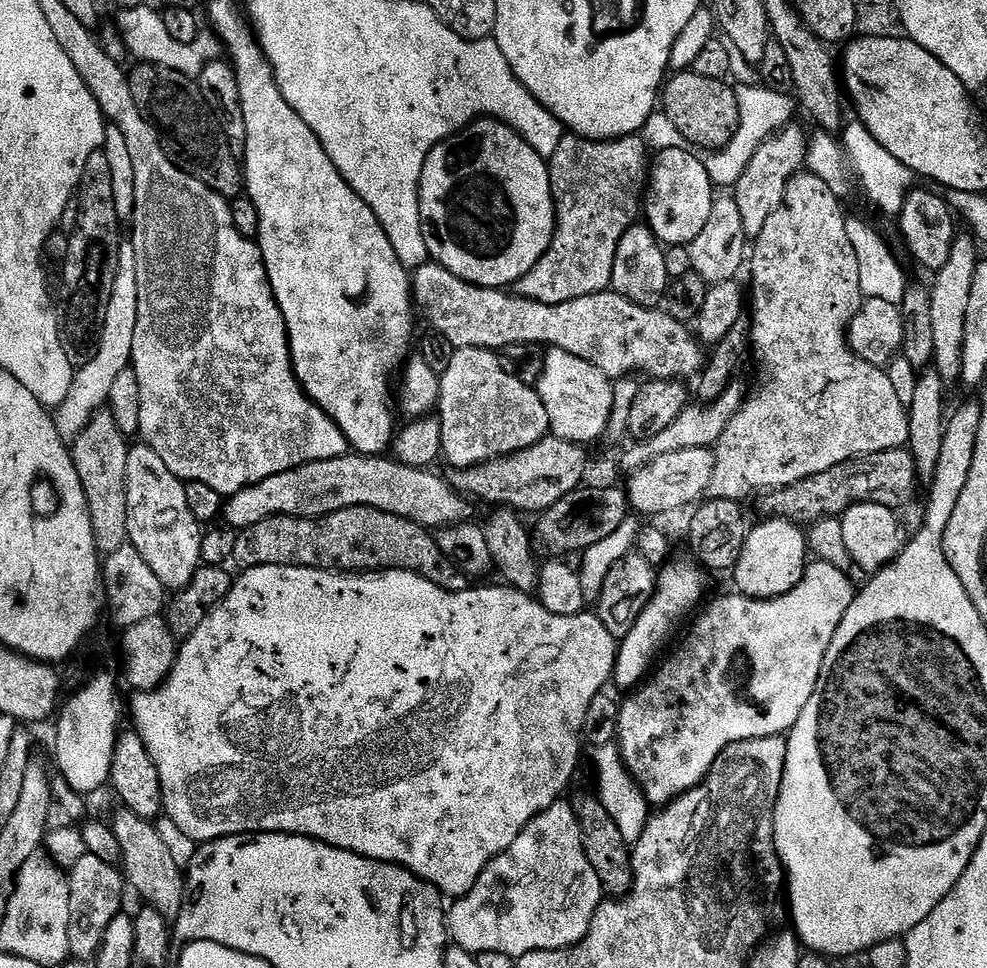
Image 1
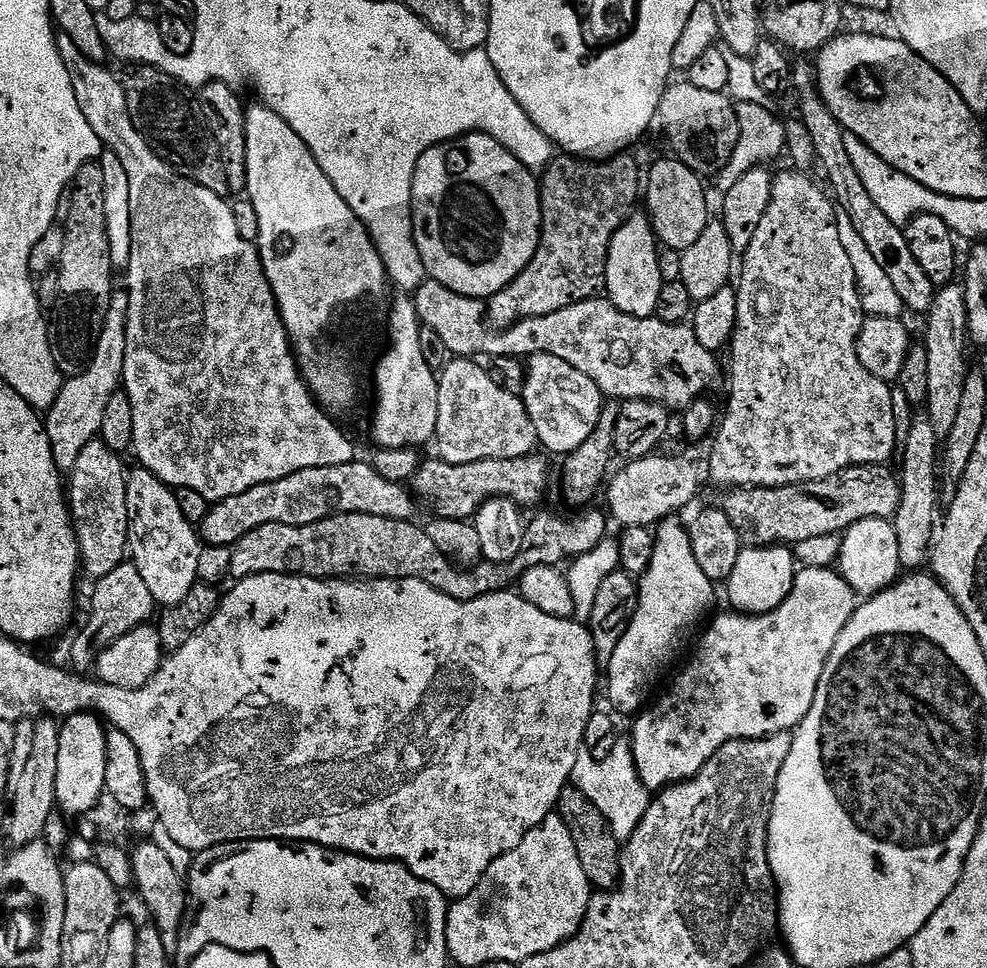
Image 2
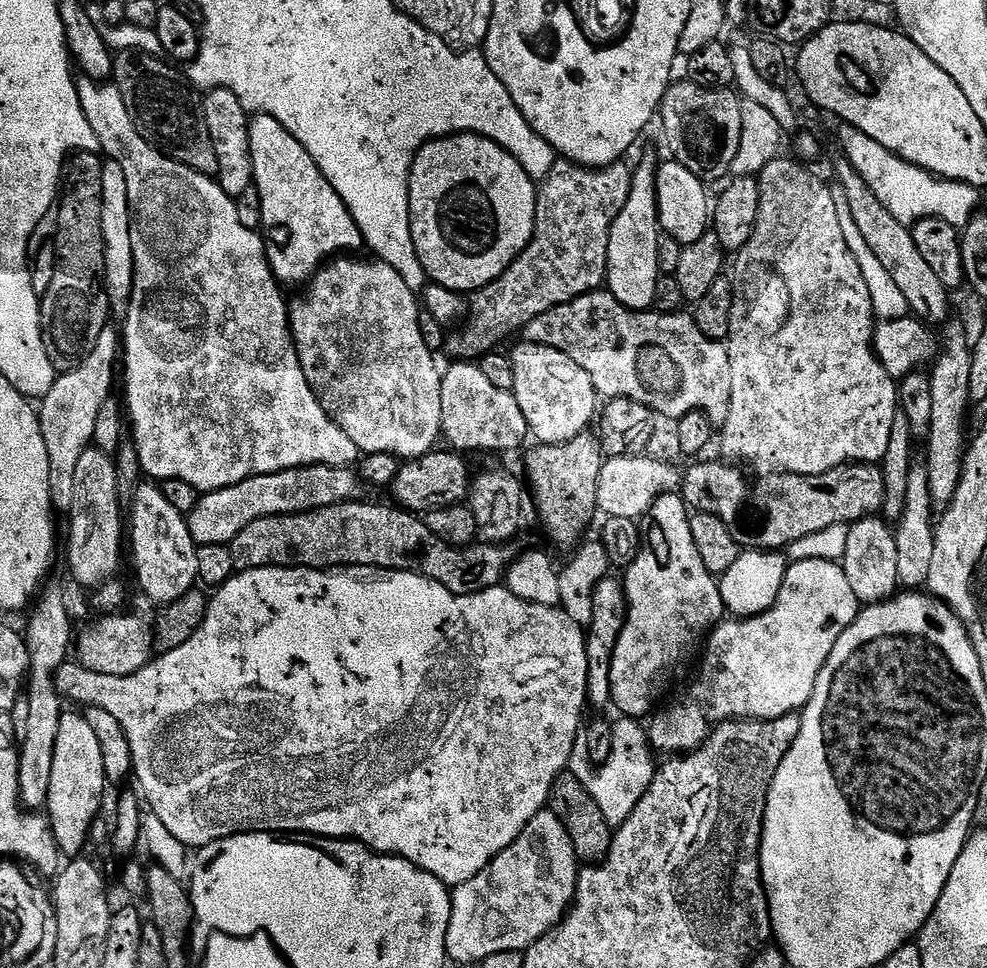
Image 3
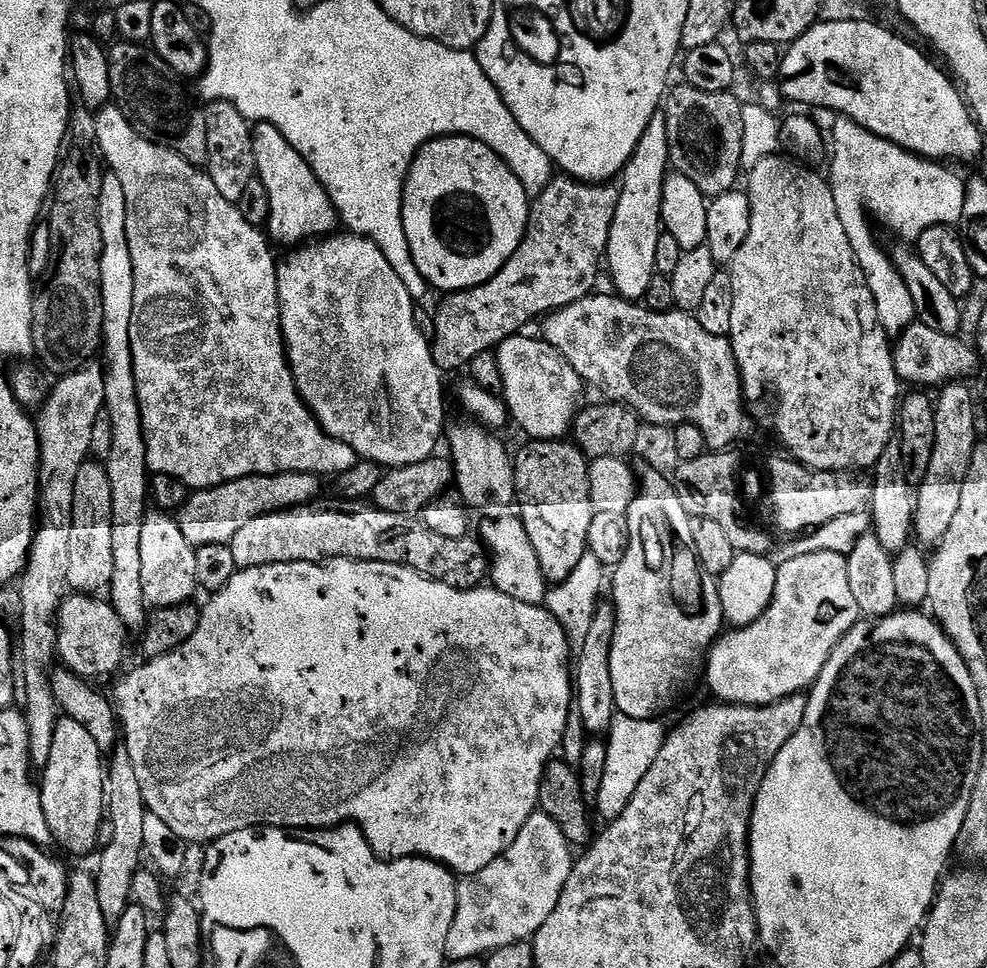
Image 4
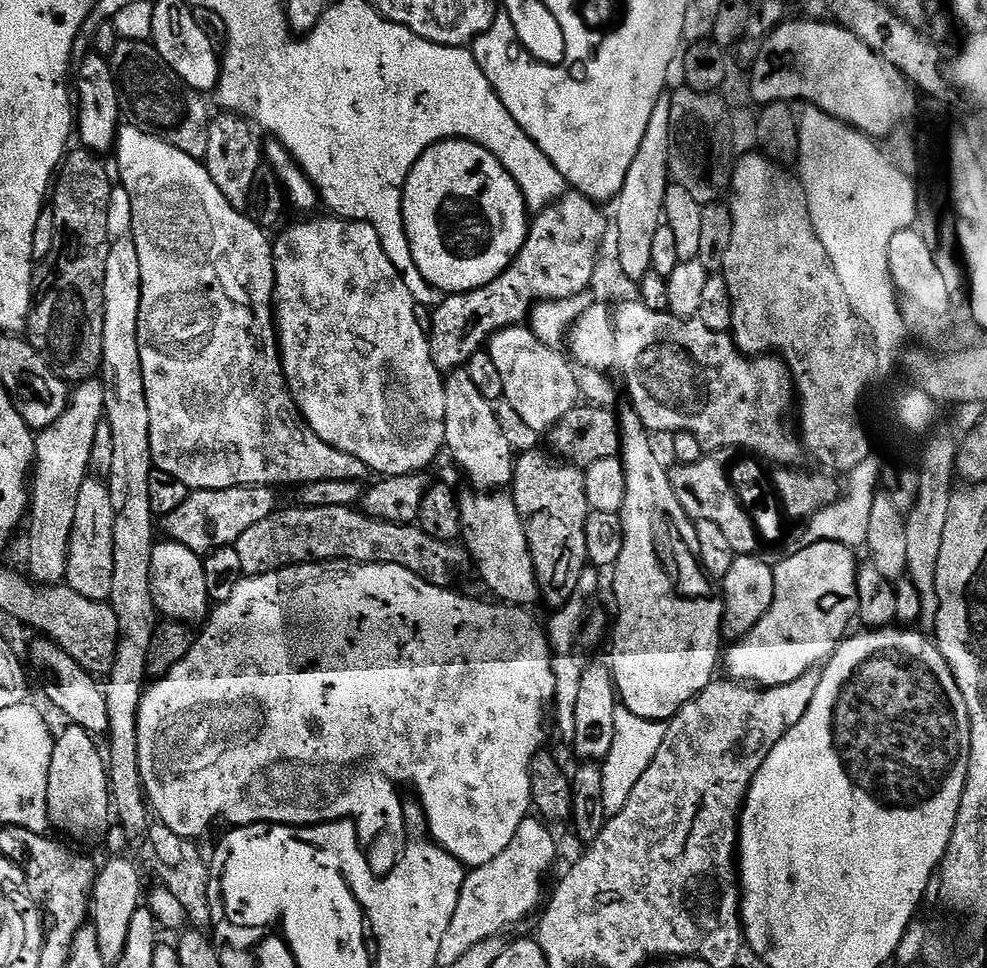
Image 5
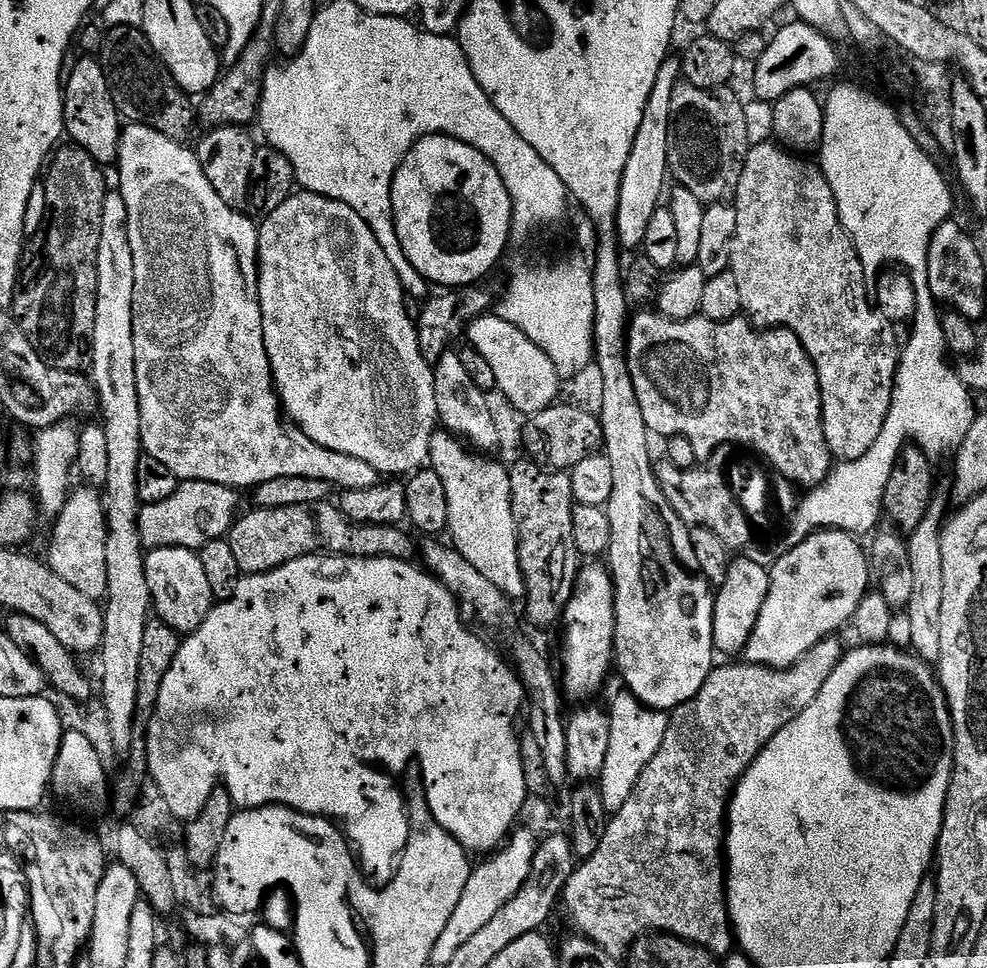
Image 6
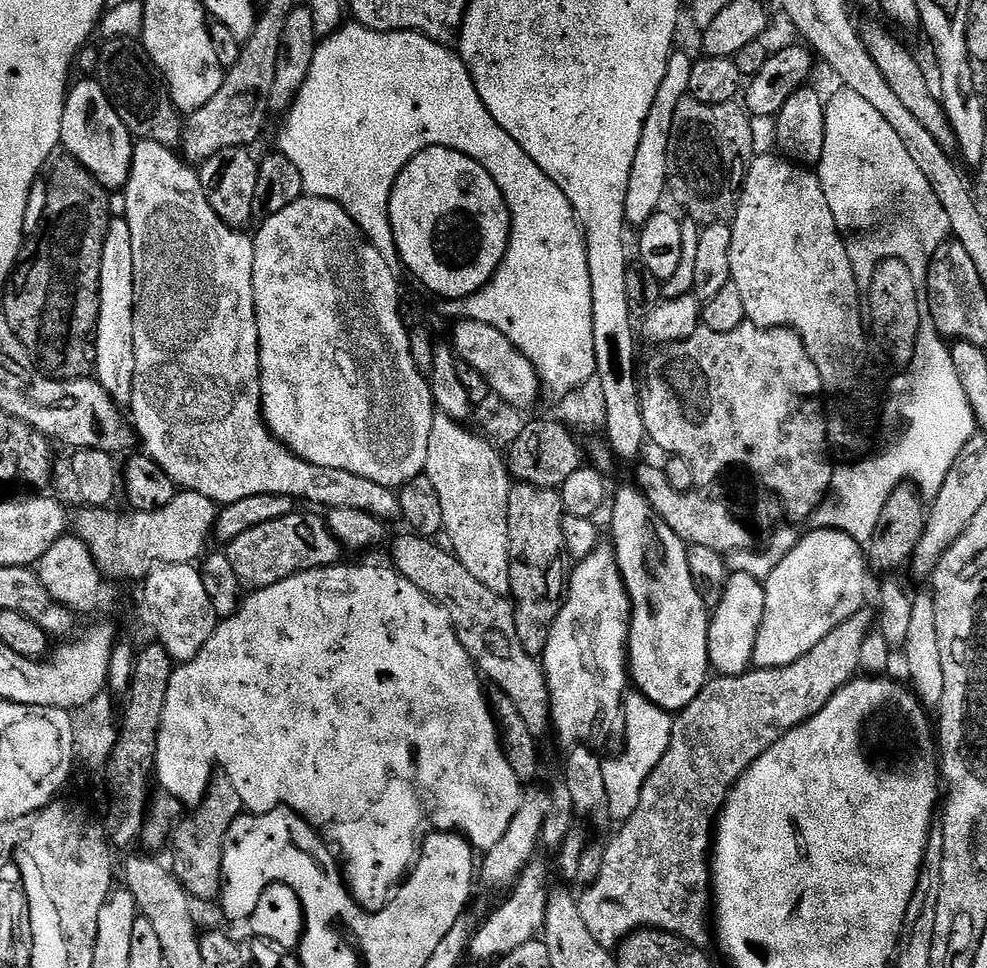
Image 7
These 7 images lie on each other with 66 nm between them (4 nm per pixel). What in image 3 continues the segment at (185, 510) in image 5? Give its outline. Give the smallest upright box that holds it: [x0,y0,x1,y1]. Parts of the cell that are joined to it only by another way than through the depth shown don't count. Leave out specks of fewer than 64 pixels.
[187,464,362,545]

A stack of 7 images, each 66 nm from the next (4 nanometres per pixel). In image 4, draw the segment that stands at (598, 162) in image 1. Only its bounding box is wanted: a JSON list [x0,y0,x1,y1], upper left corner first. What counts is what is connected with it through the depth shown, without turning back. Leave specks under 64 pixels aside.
[430,175,619,373]

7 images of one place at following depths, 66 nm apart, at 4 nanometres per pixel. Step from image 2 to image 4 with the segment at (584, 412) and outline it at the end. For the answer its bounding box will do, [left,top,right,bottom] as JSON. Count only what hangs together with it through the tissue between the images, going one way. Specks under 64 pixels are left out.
[495,334,584,440]

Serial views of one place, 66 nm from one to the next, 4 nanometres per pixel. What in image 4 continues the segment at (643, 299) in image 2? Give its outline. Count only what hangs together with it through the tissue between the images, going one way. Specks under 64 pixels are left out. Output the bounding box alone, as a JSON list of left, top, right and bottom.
[606,110,670,302]

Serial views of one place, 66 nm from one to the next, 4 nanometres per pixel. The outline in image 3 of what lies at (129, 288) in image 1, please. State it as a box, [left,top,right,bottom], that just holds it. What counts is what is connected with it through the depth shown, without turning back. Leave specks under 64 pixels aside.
[38,327,122,509]

